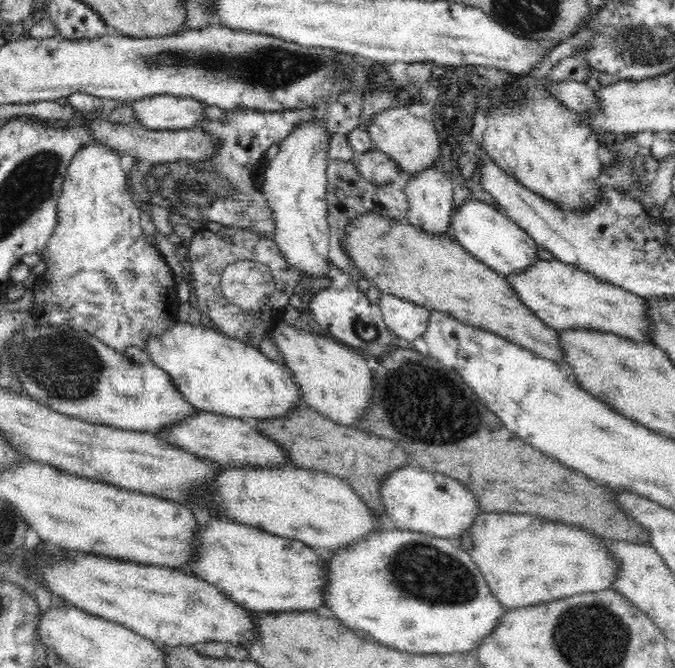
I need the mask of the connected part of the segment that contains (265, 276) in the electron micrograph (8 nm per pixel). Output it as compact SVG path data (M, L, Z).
M240 260L227 266L221 277L223 296L236 307L259 311L275 292L275 281L266 264Z

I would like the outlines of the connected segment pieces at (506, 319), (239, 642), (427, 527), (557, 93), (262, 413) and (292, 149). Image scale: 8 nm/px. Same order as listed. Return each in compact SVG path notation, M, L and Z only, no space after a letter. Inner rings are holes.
M366 212L346 226L344 249L352 264L359 267L364 274L362 278L366 277L380 292L408 300L431 311L447 312L463 324L496 333L522 348L532 350L540 357L564 361L559 332L547 326L532 313L530 307L521 302L506 277L479 262L448 234L428 234L408 221Z
M40 544L34 548L36 560L20 564L22 572L28 578L37 580L55 598L58 596L62 601L88 614L124 625L156 644L193 647L195 644L215 640L224 644L234 644L236 648L246 648L252 646L258 636L256 621L248 609L234 603L216 585L190 573L190 570L120 561L92 553L68 553L66 549L48 549L47 546L44 546L42 554L39 554L39 548Z
M410 464L394 470L388 474L380 486L380 495L384 501L384 516L392 527L402 530L421 532L438 538L446 538L458 543L459 536L466 534L474 522L476 516L484 509L480 508L478 497L474 495L472 489L468 489L464 483L452 479L442 473L430 472L416 464Z
M566 79L560 82L553 82L549 86L549 93L557 98L569 110L581 111L584 113L595 113L599 107L594 89L586 83L576 79Z
M178 320L172 329L149 339L144 352L145 359L154 361L158 367L162 367L170 375L176 389L199 412L206 411L254 421L286 416L288 412L298 409L303 402L303 393L298 383L294 381L294 373L288 370L286 363L272 361L260 351L259 347L253 347L244 341L208 330L202 325L192 326L190 323L182 323Z
M300 122L282 142L279 151L265 169L262 193L273 212L276 230L272 239L288 264L301 274L314 278L331 278L335 271L330 262L330 227L326 192L329 138L323 122Z

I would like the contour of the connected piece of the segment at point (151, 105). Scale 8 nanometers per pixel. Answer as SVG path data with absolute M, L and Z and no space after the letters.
M154 95L131 102L135 120L156 131L172 131L199 126L206 118L201 101L190 97Z

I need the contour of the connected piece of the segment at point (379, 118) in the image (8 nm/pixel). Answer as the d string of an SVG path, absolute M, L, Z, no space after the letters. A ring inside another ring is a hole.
M392 106L374 114L366 126L366 131L370 133L374 149L388 155L402 174L414 176L430 166L436 166L442 158L440 136L433 121L428 121L422 115L418 117L412 115L408 106L401 108Z

